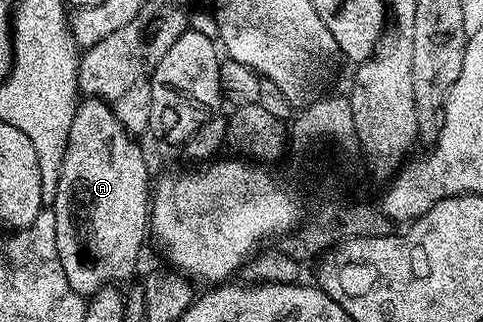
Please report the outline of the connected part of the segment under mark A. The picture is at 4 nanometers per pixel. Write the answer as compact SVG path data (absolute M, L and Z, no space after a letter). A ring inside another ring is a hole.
M84 98L77 103L76 113L74 114L74 122L70 122L70 138L68 139L68 145L66 146L66 154L62 154L62 170L60 171L60 177L58 178L58 186L56 187L56 193L54 198L50 202L50 211L54 218L54 230L56 231L56 249L58 250L58 258L62 262L62 270L66 270L66 282L70 282L70 286L78 295L85 298L91 297L93 292L97 292L100 288L111 285L113 282L120 282L116 280L128 280L136 272L136 259L140 256L140 247L144 244L144 235L147 237L150 232L150 176L148 180L148 164L144 161L144 152L135 144L137 142L127 129L124 128L122 122L118 120L113 112L113 105L106 100L98 100L95 98Z

